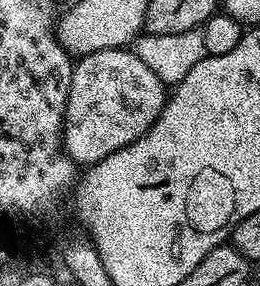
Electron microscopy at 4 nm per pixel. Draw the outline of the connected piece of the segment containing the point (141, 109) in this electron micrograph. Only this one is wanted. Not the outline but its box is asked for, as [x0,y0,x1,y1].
[62,48,167,165]

